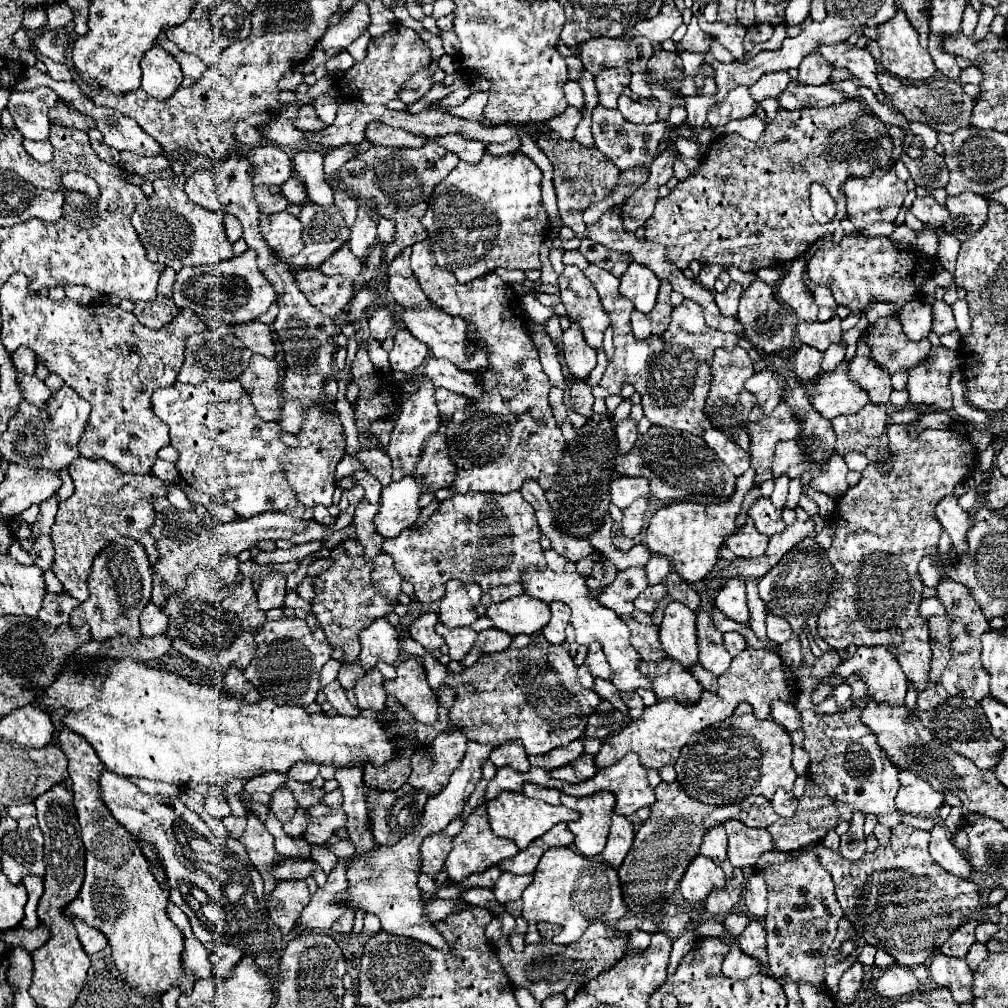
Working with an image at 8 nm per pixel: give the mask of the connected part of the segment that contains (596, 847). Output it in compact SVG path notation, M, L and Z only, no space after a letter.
M597 792L587 798L563 794L561 804L581 814L579 820L569 822L569 830L575 834L575 850L583 856L601 854L609 834L615 796L611 792Z

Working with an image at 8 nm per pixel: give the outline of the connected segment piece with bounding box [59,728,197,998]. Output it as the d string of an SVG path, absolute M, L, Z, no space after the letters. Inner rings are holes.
M69 728L61 730L59 748L69 762L73 804L79 816L83 844L87 848L81 892L65 912L103 932L113 950L115 966L129 988L137 994L161 998L173 986L177 986L181 994L191 994L197 978L183 970L181 954L185 948L185 936L167 916L165 906L169 902L169 894L157 884L151 864L143 858L133 836L121 828L99 798L99 776L105 766L97 760L97 754L89 744L85 744L81 736L75 736L75 732L69 732Z

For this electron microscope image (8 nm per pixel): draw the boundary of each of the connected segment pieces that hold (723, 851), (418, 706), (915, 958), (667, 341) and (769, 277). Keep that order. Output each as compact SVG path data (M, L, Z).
M723 826L711 828L701 844L701 854L711 858L715 864L721 864L723 860L727 860L727 834Z
M407 658L407 660L399 662L395 670L397 670L397 678L383 684L387 696L395 698L405 710L409 710L417 722L433 724L437 720L437 698L427 684L427 676L425 676L425 668L421 668L421 660Z
M897 824L887 844L879 844L875 852L867 852L857 862L845 860L821 842L813 842L805 850L813 850L829 870L835 898L857 934L867 944L891 954L899 966L913 968L925 964L961 924L969 918L983 920L985 902L981 900L979 886L949 874L931 858L927 830Z
M591 264L583 270L583 274L589 278L589 282L595 286L603 310L611 318L611 326L615 330L613 342L615 352L609 360L609 366L599 382L609 394L619 394L625 384L633 384L637 394L641 396L641 406L645 416L653 426L661 428L677 428L687 430L691 434L701 436L707 446L727 464L727 468L741 476L749 470L749 454L735 444L729 436L723 436L721 430L715 430L705 416L705 398L709 394L709 360L713 358L713 352L719 348L735 348L739 342L739 336L717 332L709 326L705 326L703 312L699 304L693 304L691 300L683 300L683 304L673 308L669 328L661 336L649 336L645 340L635 340L631 326L629 326L629 314L634 310L634 305L623 296L619 296L619 280L603 270Z
M761 268L761 270L757 272L757 278L759 278L759 280L773 282L773 286L781 280L781 276L783 276L783 272L781 272L779 268Z

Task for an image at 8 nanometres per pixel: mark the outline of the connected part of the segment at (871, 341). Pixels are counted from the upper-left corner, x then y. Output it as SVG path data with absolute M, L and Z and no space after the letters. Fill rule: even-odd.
M897 316L879 318L877 322L869 324L865 344L871 348L871 358L877 366L885 368L887 372L911 370L931 350L931 342L925 338L921 342L911 342Z

